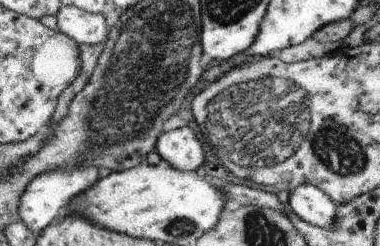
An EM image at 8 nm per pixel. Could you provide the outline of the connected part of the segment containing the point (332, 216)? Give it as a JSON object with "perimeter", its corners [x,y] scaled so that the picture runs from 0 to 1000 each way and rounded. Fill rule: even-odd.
{"perimeter":[[[797,748],[761,780],[766,850],[808,907],[847,927],[882,915],[889,878],[889,829],[842,760]]]}

